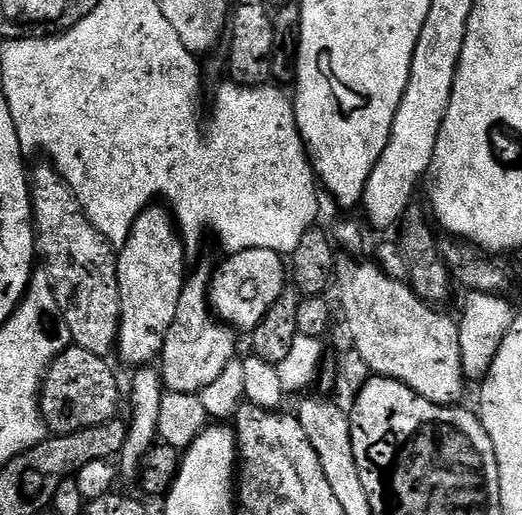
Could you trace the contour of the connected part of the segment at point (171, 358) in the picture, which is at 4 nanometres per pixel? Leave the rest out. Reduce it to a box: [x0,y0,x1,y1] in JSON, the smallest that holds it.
[161,267,236,395]

